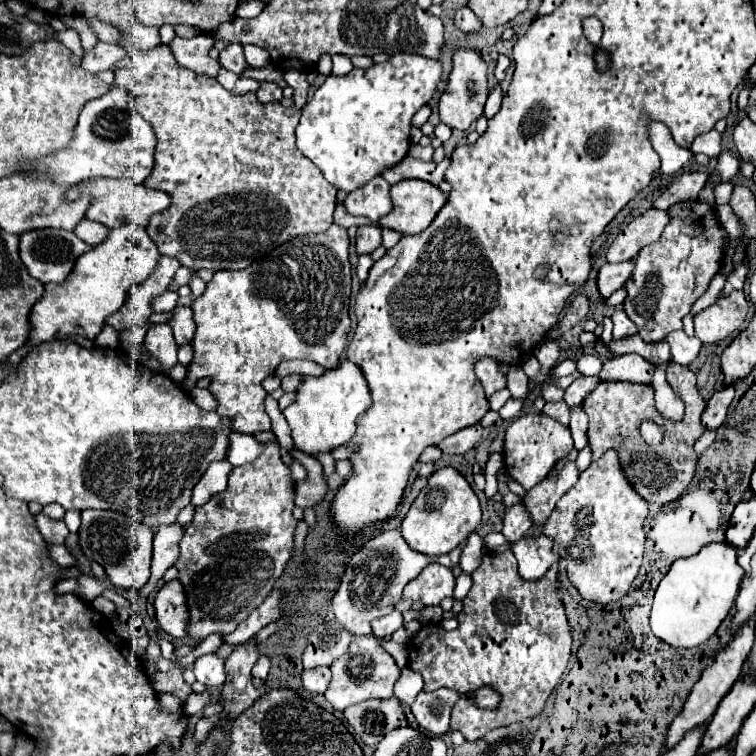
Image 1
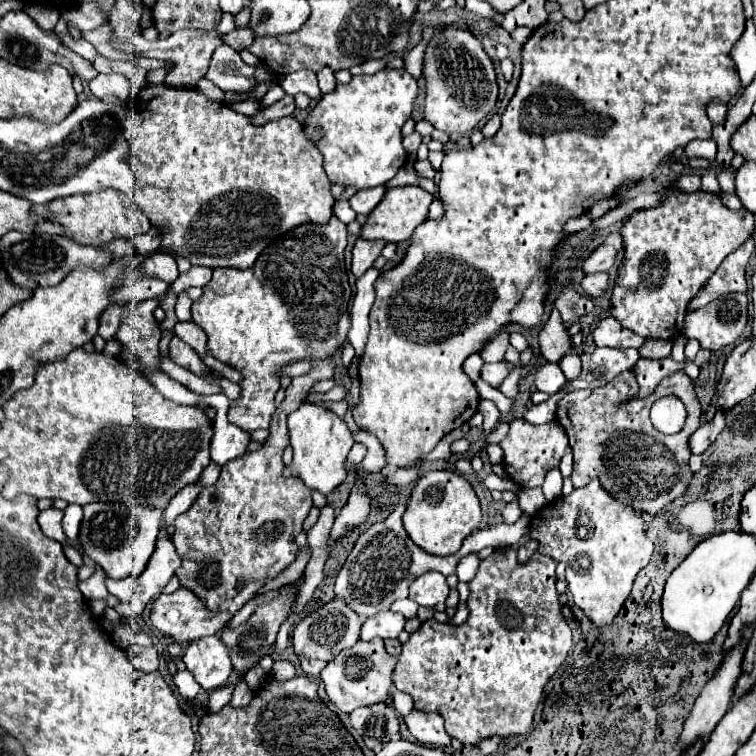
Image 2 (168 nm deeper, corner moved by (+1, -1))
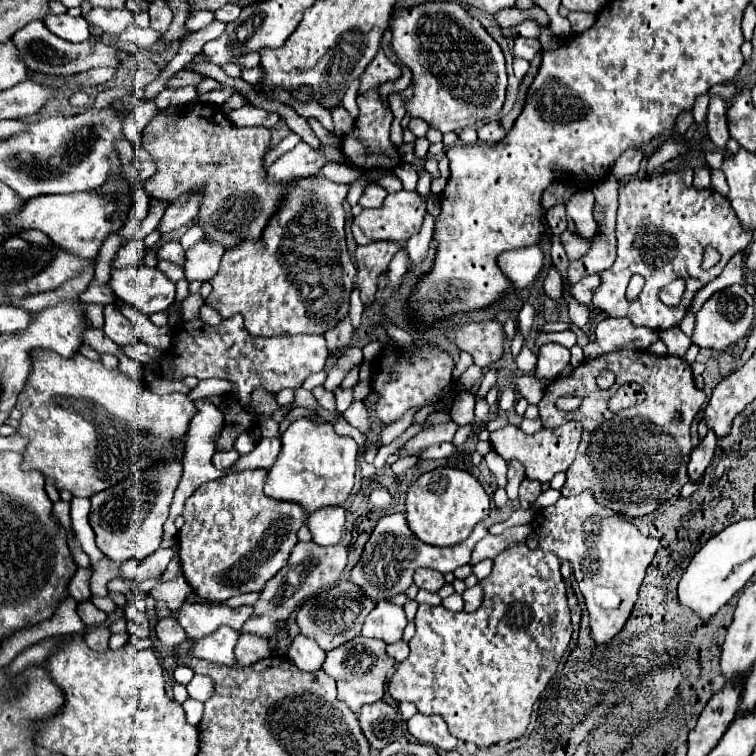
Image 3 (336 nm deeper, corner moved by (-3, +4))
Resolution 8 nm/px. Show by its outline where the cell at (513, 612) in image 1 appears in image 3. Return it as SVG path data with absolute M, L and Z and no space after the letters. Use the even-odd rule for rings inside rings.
M515 544L507 550L503 550L495 560L493 560L493 570L491 574L481 580L481 588L483 588L483 604L467 614L467 612L449 612L443 606L429 606L429 604L419 604L417 616L415 616L415 626L417 632L409 642L411 654L405 662L397 664L397 672L393 674L391 682L389 682L389 694L397 700L397 702L413 702L421 714L439 714L447 724L449 724L449 732L465 742L473 742L479 748L489 746L489 744L497 744L501 740L509 742L509 740L517 740L525 734L529 720L531 720L531 710L535 700L539 698L539 694L545 690L547 682L551 680L551 676L557 672L559 660L563 656L563 652L567 650L569 642L571 642L571 634L573 634L573 626L571 626L571 616L569 616L569 606L567 606L567 596L565 596L565 584L560 573L560 560L553 554L545 554L541 548L537 550L529 550L527 544Z

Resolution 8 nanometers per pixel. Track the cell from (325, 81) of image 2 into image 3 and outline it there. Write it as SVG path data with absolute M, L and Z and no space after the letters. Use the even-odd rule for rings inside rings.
M339 102L333 110L329 110L331 112L331 116L333 116L333 124L335 124L335 136L337 138L343 138L351 128L349 126L353 126L353 118L351 118L351 114L343 108L343 104Z

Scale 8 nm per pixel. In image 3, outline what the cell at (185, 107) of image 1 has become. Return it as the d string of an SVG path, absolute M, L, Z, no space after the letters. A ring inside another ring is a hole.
M193 102L165 116L163 112L157 112L157 116L143 130L143 146L153 156L153 164L157 168L157 172L149 180L145 180L145 192L161 202L173 202L185 194L201 194L203 198L201 208L193 224L203 228L207 242L221 244L225 250L231 250L245 240L257 242L261 240L261 232L265 230L265 224L269 224L269 218L281 208L285 196L297 182L297 180L277 182L277 184L267 182L267 168L263 166L263 158L269 144L271 144L269 128L265 126L239 128L229 120L229 116L217 104Z

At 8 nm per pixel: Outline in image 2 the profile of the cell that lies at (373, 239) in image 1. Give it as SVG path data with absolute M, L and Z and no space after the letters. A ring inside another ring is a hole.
M357 239L355 247L353 247L353 265L351 265L351 271L357 279L375 263L375 259L381 255L383 247L385 247L385 241Z

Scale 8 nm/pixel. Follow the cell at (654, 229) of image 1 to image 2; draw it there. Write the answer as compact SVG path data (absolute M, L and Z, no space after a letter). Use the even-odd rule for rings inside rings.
M617 231L615 233L609 233L605 237L605 241L585 259L581 271L585 275L591 275L591 273L607 273L609 269L615 267L617 259L621 257L621 251L623 251L621 235Z

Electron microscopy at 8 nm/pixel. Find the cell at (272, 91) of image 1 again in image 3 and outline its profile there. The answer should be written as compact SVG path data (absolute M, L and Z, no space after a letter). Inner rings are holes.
M179 70L169 82L167 82L167 86L171 86L171 88L179 88L179 86L187 86L187 84L193 84L193 86L197 86L201 80L205 80L207 76L203 76L203 74L199 74L199 72L193 72L193 70Z

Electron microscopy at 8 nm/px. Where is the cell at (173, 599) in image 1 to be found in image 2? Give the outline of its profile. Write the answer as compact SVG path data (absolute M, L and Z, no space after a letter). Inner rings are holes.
M181 587L171 595L159 595L159 599L155 599L155 603L151 607L149 619L155 629L159 629L161 633L167 633L175 643L191 643L193 639L201 639L201 637L223 631L227 627L227 623L233 619L233 615L227 611L221 611L221 613L209 611L199 597L195 597L193 593L189 593Z

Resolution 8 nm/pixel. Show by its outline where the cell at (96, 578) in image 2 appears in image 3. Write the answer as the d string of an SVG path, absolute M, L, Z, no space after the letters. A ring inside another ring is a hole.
M87 498L71 500L71 526L73 526L73 532L75 532L81 548L91 558L91 566L97 566L103 560L103 554L95 546L95 534L89 526L89 500Z

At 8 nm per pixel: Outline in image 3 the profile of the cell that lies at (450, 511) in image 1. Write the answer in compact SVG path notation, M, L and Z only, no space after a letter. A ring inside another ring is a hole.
M435 468L417 478L405 500L405 516L413 534L433 546L455 546L463 542L473 526L489 514L489 496L481 484L465 470Z

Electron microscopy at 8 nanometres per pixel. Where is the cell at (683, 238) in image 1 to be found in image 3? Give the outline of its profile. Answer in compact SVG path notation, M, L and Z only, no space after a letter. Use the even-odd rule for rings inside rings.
M691 168L645 180L631 178L619 188L617 260L609 270L599 274L601 286L593 296L593 306L609 316L629 318L635 326L647 326L657 332L673 328L685 318L693 294L717 278L729 258L735 252L745 250L753 236L753 232L741 230L741 222L737 222L737 214L733 214L733 208L725 196L711 188L697 190L691 184ZM709 246L721 254L721 260L713 268L705 270L701 264L705 248ZM633 274L641 274L645 278L645 286L637 300L631 302L627 300L625 290ZM675 278L685 278L687 290L681 304L671 308L659 300L659 292Z

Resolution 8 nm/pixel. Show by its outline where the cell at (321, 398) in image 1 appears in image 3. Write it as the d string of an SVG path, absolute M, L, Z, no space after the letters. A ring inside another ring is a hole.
M299 418L281 436L281 442L283 450L265 480L267 496L297 502L307 514L321 506L341 506L347 500L355 484L357 462L357 442L351 436L339 436L329 422Z

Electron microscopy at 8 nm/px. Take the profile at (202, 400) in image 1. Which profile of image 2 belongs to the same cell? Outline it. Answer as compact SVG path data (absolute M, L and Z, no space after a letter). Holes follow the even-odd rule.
M183 291L177 299L177 305L175 305L175 313L177 313L177 319L179 321L191 321L191 315L189 315L189 309L191 309L191 299L189 295Z

